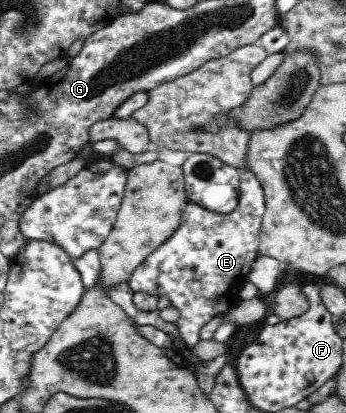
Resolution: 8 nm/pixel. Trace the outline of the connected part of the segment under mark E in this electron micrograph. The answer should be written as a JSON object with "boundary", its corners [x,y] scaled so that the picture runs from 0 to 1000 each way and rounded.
{"boundary":[[[694,412],[694,441],[685,494],[653,516],[610,511],[575,492],[546,489],[529,504],[529,528],[514,562],[500,567],[480,591],[454,600],[451,610],[425,620],[425,630],[384,659],[367,688],[393,714],[425,712],[431,722],[480,719],[497,738],[517,746],[520,768],[512,785],[520,814],[535,823],[535,840],[564,838],[575,823],[578,797],[616,768],[662,755],[697,726],[694,688],[714,673],[723,639],[743,625],[749,552],[754,552],[757,513],[766,508],[757,450],[737,424],[714,412]]]}

